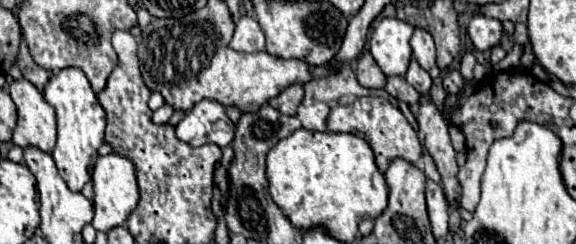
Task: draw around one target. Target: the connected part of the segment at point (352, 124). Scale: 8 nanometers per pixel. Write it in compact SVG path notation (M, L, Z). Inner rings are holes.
M361 97L361 99L355 99L351 105L333 105L329 119L327 119L327 131L329 133L353 133L365 139L375 153L375 161L381 173L387 171L389 163L395 157L401 157L409 161L411 165L417 165L423 153L423 147L419 143L415 129L407 123L407 119L397 107L393 107L387 99L381 99L381 97Z

